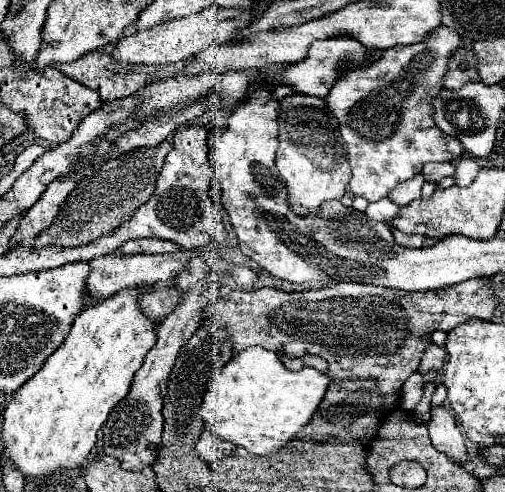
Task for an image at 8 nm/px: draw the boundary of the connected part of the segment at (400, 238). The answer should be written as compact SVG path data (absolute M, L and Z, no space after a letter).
M391 227L391 233L395 237L395 241L401 245L401 247L423 247L423 241L425 237L423 235L411 235L411 233L403 233L395 227Z

